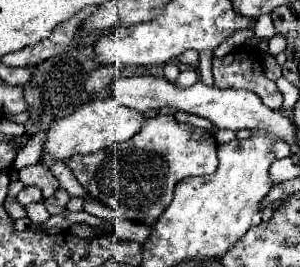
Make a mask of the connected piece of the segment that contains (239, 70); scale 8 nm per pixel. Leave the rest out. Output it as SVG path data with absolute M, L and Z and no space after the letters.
M240 47L238 51L222 57L222 59L212 59L212 73L214 73L214 85L218 89L246 89L256 93L262 103L270 109L280 109L282 107L282 93L278 91L276 83L270 81L264 71L262 71L262 59L254 57L256 51L248 49L248 47Z

